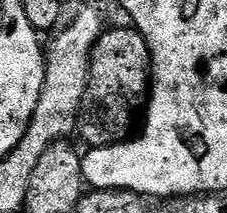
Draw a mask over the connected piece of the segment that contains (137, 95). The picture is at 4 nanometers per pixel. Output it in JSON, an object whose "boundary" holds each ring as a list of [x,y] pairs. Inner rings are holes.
{"boundary":[[[132,26],[126,28],[113,28],[102,31],[101,36],[95,42],[91,62],[89,63],[89,81],[87,90],[83,94],[81,109],[77,115],[76,135],[90,149],[109,148],[112,144],[122,143],[123,138],[128,137],[134,131],[133,123],[138,123],[143,109],[147,104],[147,93],[151,88],[151,61],[149,59],[149,43],[143,38],[143,34]]]}

